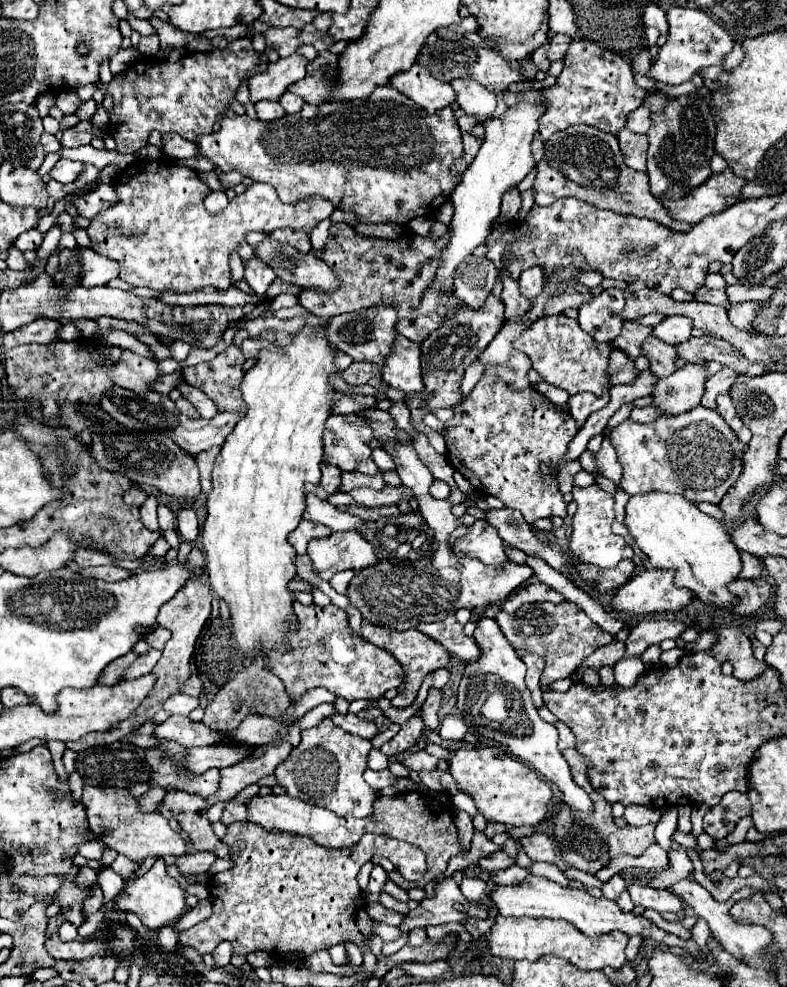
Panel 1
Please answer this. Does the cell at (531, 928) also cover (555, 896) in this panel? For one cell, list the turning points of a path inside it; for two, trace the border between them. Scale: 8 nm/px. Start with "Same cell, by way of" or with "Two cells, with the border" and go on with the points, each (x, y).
Two cells, with the border (500, 914), (504, 917), (534, 917), (568, 921), (577, 927), (583, 935), (592, 938), (610, 935), (617, 931), (625, 935)

